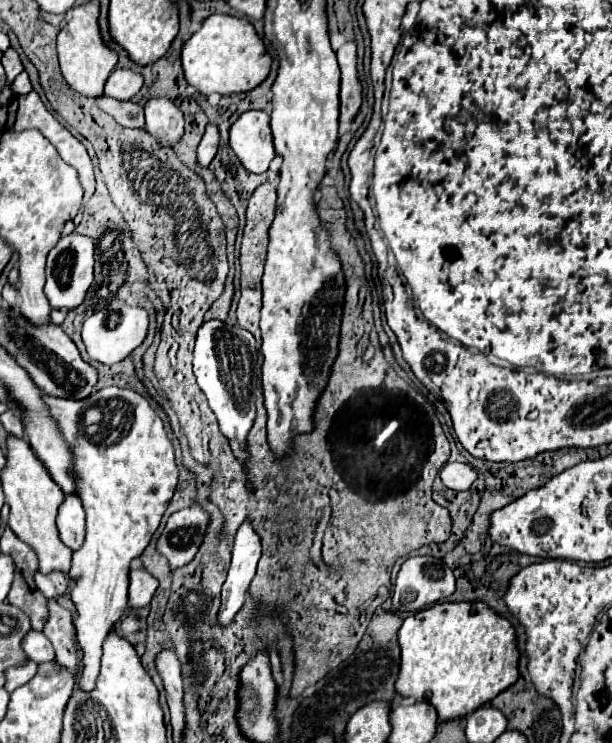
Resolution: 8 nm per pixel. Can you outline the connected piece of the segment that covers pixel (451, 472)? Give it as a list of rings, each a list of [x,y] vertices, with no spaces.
[[[446,463],[440,471],[440,479],[446,489],[466,491],[476,481],[478,473],[468,463]]]

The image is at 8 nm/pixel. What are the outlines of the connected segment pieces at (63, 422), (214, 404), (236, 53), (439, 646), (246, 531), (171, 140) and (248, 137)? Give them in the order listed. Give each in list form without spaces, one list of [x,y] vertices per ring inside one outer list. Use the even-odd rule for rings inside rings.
[[[106,387],[90,395],[90,399],[74,401],[74,399],[52,399],[44,395],[46,405],[54,413],[54,419],[60,425],[62,435],[70,443],[72,451],[76,453],[74,465],[80,475],[80,489],[78,495],[82,499],[86,511],[86,541],[84,545],[72,555],[70,579],[74,579],[74,587],[70,591],[70,599],[76,607],[74,627],[76,627],[76,643],[82,651],[82,665],[80,665],[80,691],[92,691],[98,671],[100,671],[100,657],[102,657],[102,643],[114,629],[116,621],[128,609],[128,573],[130,561],[138,557],[150,543],[152,535],[156,533],[160,519],[176,491],[178,485],[178,467],[174,461],[174,447],[166,435],[164,423],[158,413],[150,407],[148,399],[132,389],[120,387]]]
[[[206,321],[196,337],[194,349],[194,375],[200,389],[208,397],[210,409],[214,411],[222,435],[228,439],[234,457],[240,463],[248,461],[248,433],[256,417],[256,347],[250,331],[226,325],[222,321]]]
[[[210,15],[200,31],[196,31],[182,49],[182,67],[186,81],[202,95],[220,93],[246,93],[258,87],[270,73],[272,55],[266,51],[264,41],[258,37],[248,19],[232,15]]]
[[[450,601],[422,609],[404,619],[398,641],[402,649],[398,693],[430,701],[440,721],[472,713],[518,679],[516,629],[482,601]]]
[[[246,519],[234,537],[232,563],[228,569],[228,579],[222,587],[222,607],[218,613],[218,621],[222,625],[230,623],[234,615],[240,611],[250,581],[256,575],[258,559],[260,559],[260,537],[252,529],[252,523]]]
[[[152,97],[144,105],[146,113],[146,131],[154,135],[154,139],[174,145],[180,141],[184,133],[184,117],[182,111],[168,97]]]
[[[246,111],[230,127],[230,147],[252,173],[264,173],[274,159],[268,119],[266,111]]]

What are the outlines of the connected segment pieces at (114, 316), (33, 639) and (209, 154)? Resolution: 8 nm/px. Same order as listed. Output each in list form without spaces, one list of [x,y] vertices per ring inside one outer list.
[[[122,299],[110,301],[102,311],[96,311],[86,319],[86,323],[82,323],[82,341],[86,345],[90,359],[106,365],[126,359],[136,347],[144,343],[146,335],[148,335],[148,311],[144,307],[132,307]]]
[[[30,631],[30,635],[26,635],[26,639],[22,641],[22,647],[24,647],[26,655],[28,655],[32,661],[36,661],[36,663],[54,661],[54,647],[52,647],[52,643],[46,639],[44,633]]]
[[[208,123],[206,133],[204,133],[204,137],[202,137],[200,145],[198,145],[198,163],[202,167],[210,165],[210,161],[214,159],[214,155],[218,151],[218,143],[220,143],[220,131],[218,131],[216,125]]]

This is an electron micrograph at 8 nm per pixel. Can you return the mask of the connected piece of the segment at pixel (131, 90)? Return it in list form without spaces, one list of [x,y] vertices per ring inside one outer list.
[[[116,69],[106,81],[104,93],[108,97],[128,101],[142,89],[142,85],[144,85],[144,77],[140,73],[130,71],[130,69]]]

